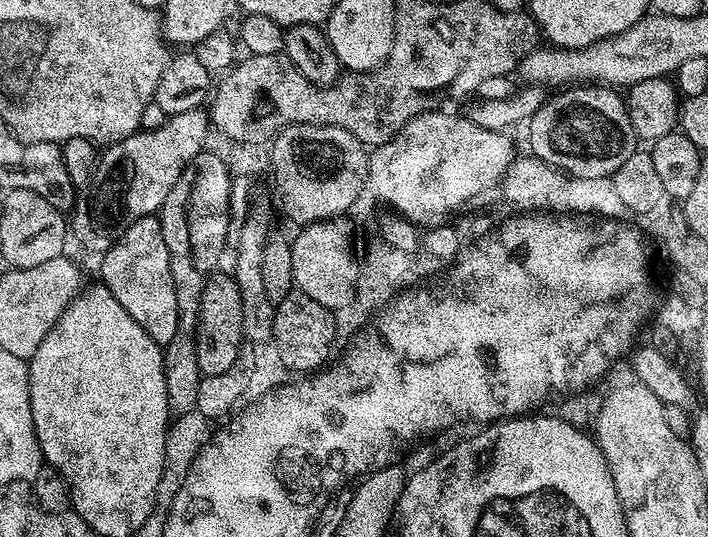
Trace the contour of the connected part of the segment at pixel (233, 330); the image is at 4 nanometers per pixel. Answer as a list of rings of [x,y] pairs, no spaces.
[[[212,271],[202,289],[201,309],[198,311],[196,344],[198,370],[201,377],[222,374],[230,370],[242,354],[240,344],[245,343],[242,330],[242,294],[235,275],[227,271]]]

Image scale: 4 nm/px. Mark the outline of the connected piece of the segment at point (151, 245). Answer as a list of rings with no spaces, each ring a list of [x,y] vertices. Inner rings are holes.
[[[155,215],[140,216],[138,222],[128,227],[122,238],[118,238],[116,245],[109,252],[103,253],[101,260],[104,260],[100,264],[103,287],[108,288],[110,294],[118,298],[118,302],[122,302],[122,310],[126,310],[126,314],[130,314],[130,318],[134,318],[134,322],[138,322],[138,326],[142,326],[142,330],[146,330],[146,334],[150,334],[156,344],[163,346],[170,343],[178,327],[178,305],[171,277],[170,254],[159,219]]]

